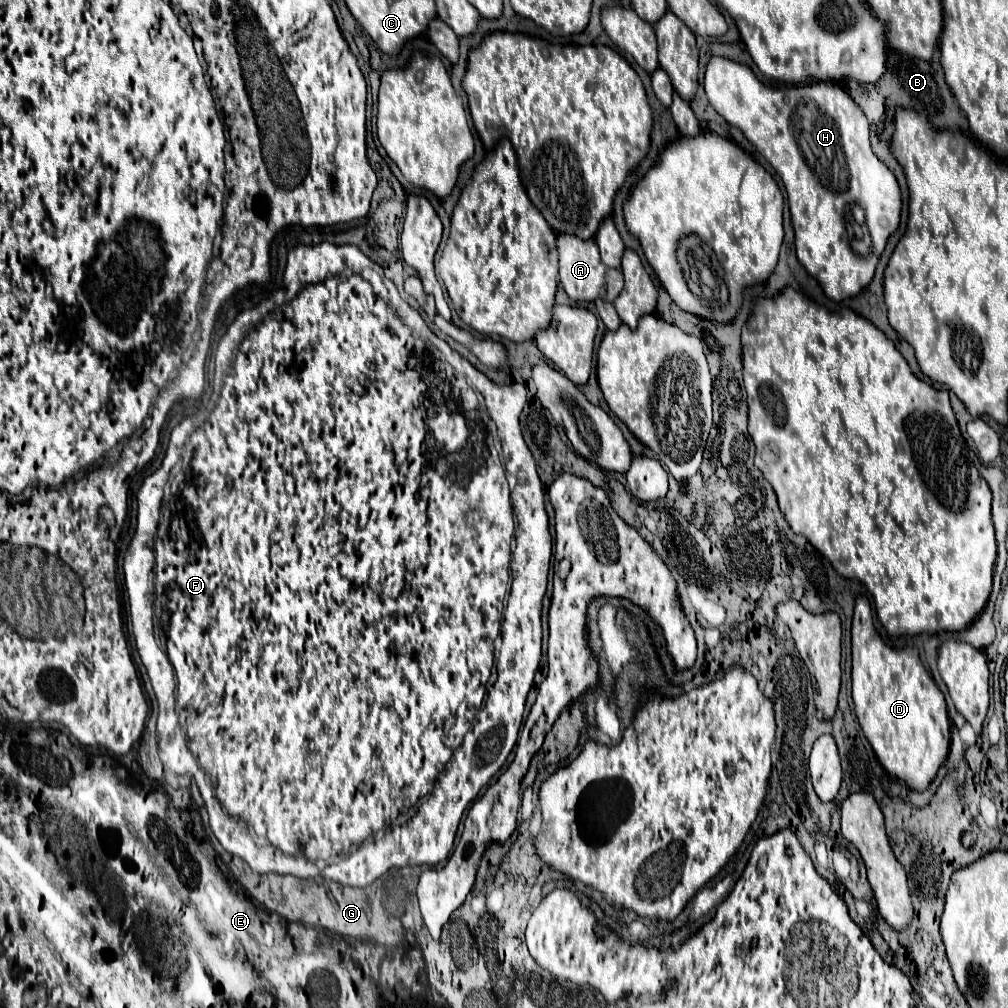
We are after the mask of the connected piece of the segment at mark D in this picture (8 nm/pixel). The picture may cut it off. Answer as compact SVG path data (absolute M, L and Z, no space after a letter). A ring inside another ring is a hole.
M864 595L856 598L852 618L852 702L860 728L884 770L910 790L926 790L948 756L950 718L946 702L914 648L888 648L880 638Z

